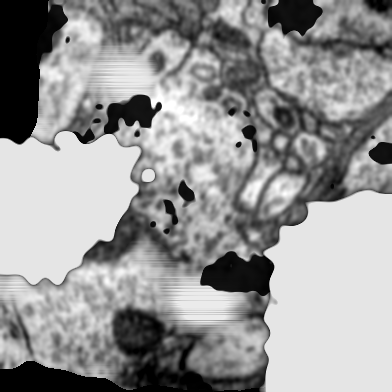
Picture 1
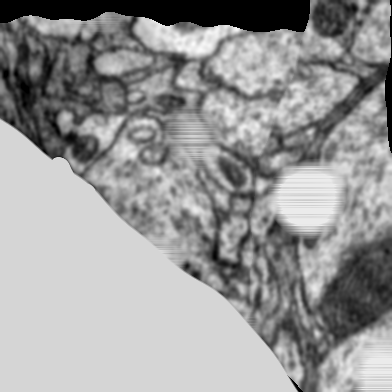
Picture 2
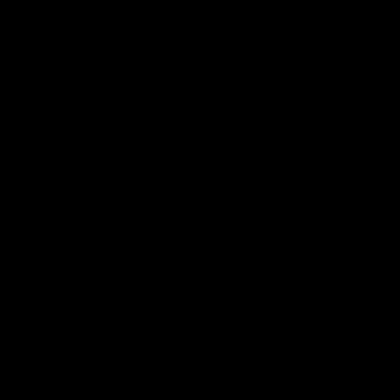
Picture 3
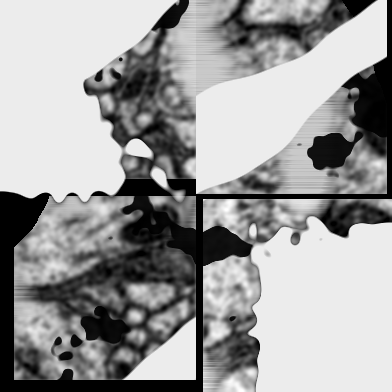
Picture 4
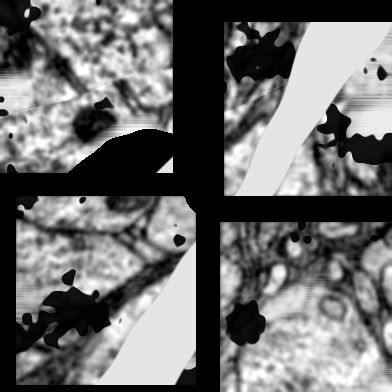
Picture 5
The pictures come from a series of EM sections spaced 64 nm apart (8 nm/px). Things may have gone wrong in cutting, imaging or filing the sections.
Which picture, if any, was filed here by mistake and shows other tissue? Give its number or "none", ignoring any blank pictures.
none

